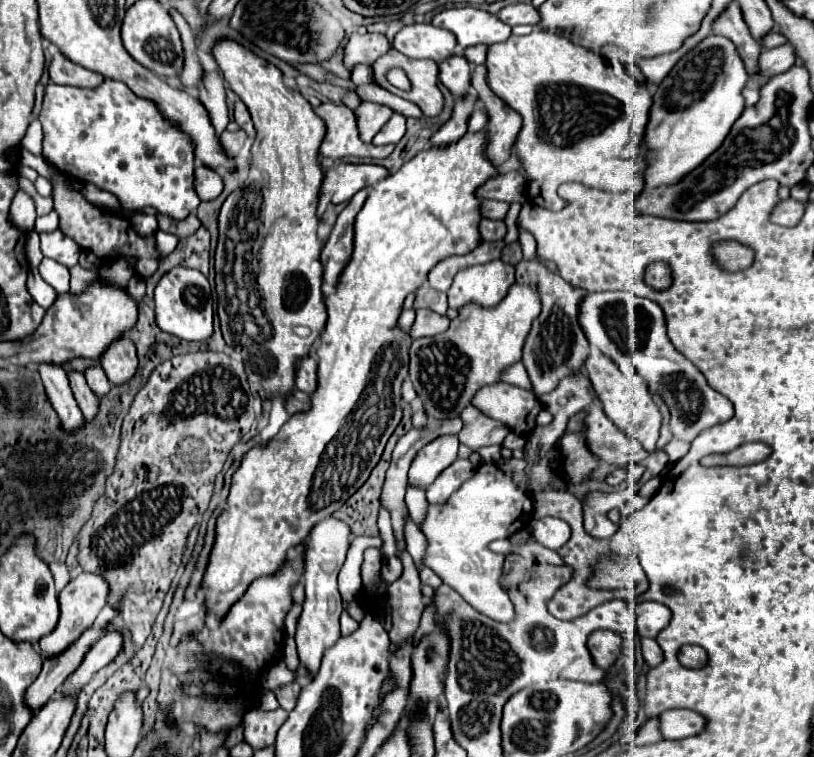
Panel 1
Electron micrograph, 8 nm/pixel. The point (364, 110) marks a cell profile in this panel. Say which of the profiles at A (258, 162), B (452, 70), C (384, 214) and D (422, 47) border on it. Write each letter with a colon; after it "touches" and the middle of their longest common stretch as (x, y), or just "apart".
A: apart
B: apart
C: apart
D: apart

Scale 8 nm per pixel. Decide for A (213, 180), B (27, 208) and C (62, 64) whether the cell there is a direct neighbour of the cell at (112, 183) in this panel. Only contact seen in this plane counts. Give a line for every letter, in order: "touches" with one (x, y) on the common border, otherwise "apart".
A: touches (194, 185)
B: apart
C: touches (78, 86)

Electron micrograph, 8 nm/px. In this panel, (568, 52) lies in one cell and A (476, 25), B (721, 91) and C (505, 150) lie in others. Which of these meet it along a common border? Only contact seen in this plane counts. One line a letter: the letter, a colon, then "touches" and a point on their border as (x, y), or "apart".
A: touches (501, 42)
B: touches (643, 142)
C: touches (506, 104)

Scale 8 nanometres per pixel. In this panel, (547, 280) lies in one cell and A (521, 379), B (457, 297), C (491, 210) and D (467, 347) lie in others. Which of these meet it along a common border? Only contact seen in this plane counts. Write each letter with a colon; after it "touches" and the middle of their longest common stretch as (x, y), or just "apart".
A: touches (527, 374)
B: touches (514, 273)
C: apart
D: touches (535, 318)

